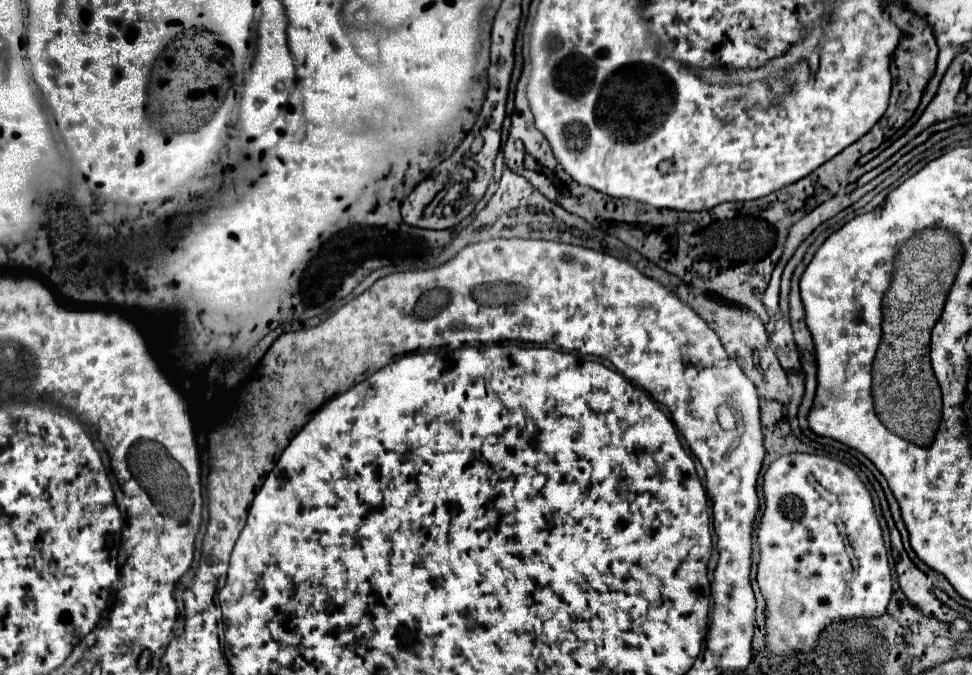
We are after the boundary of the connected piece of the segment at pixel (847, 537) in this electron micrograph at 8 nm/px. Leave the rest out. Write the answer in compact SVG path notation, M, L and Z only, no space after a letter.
M790 453L778 457L768 471L764 473L764 499L766 499L766 509L762 513L762 521L758 527L758 549L760 549L760 561L758 561L758 585L760 591L766 599L766 643L768 649L778 655L778 657L788 657L796 651L810 651L816 641L818 633L834 619L844 620L850 617L870 617L871 613L881 616L886 613L892 596L892 575L888 563L887 549L882 537L882 529L874 511L874 503L870 497L870 491L864 487L864 483L858 479L858 475L844 465L842 461L832 459L825 455L808 455L808 453Z

